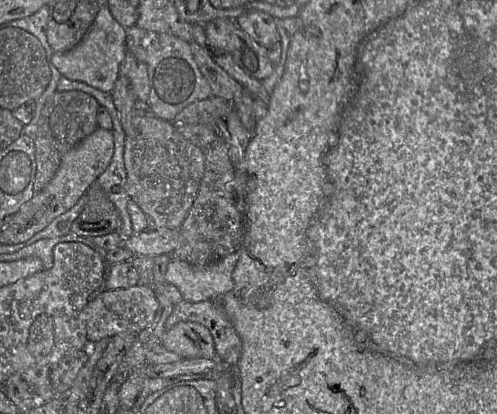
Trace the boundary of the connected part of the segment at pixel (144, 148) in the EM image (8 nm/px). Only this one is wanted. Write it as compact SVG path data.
M136 101L130 124L130 133L125 134L124 165L127 174L126 193L139 206L147 219L147 230L162 228L180 229L197 196L204 175L204 150L184 138L175 129L172 121L154 115L149 107L138 107Z

